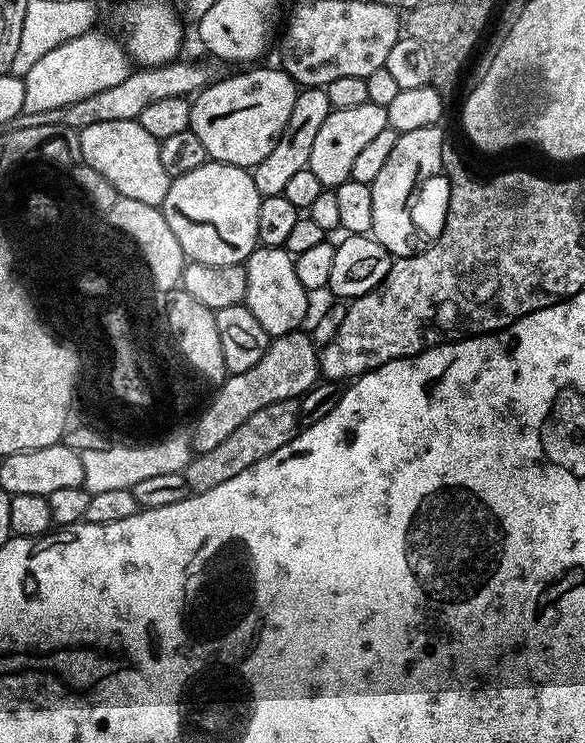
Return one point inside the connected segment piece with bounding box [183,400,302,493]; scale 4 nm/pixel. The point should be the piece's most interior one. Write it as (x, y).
(269, 429)

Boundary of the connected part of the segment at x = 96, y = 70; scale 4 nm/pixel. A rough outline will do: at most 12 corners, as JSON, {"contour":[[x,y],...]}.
{"contour":[[91,30],[34,63],[25,112],[47,114],[126,80],[115,35]]}

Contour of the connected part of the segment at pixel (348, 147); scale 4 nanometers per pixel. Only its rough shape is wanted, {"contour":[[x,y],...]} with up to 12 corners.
{"contour":[[377,104],[333,108],[307,168],[325,189],[352,179],[358,153],[387,128]]}

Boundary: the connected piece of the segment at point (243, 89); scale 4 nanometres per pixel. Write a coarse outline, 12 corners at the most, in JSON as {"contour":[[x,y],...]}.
{"contour":[[279,66],[209,83],[191,130],[215,163],[274,150],[298,91]]}

